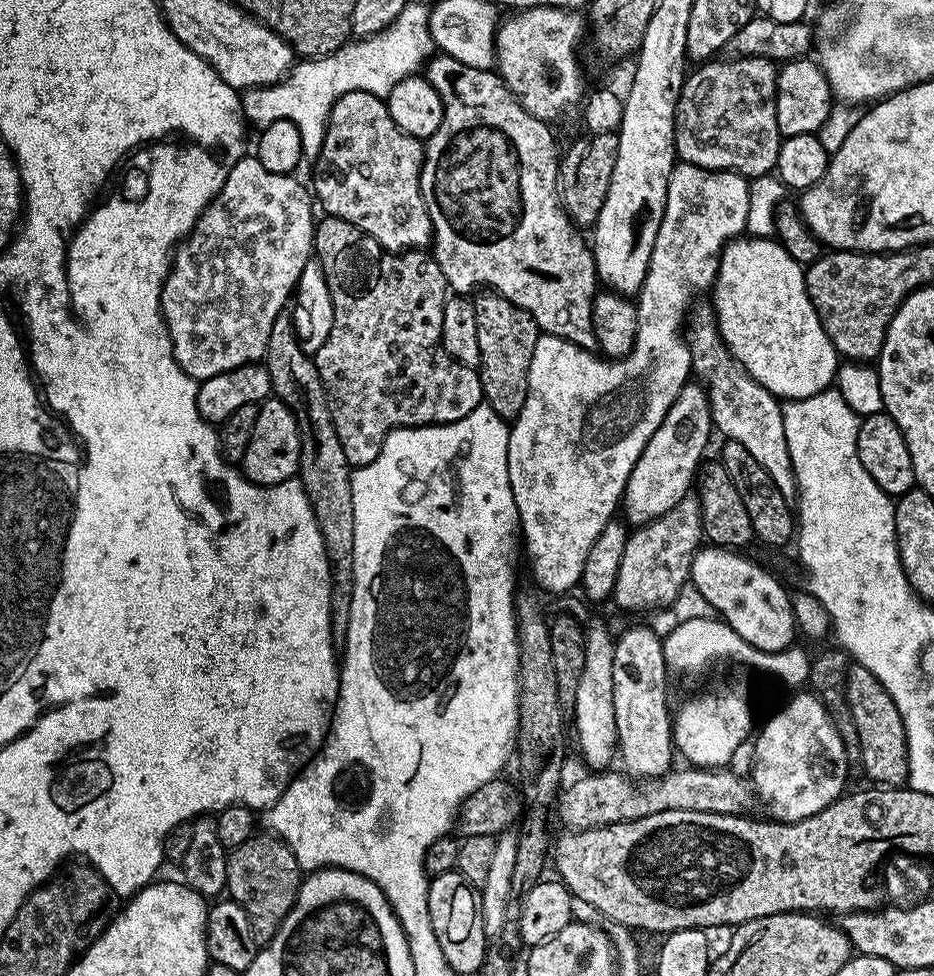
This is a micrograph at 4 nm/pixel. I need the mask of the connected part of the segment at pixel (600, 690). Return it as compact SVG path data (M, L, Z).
M588 624L584 637L586 638L586 662L582 665L582 678L578 678L578 694L570 705L570 712L576 715L576 740L580 743L580 752L592 770L604 770L614 760L617 751L616 727L614 726L614 646L613 633L608 633L604 624Z

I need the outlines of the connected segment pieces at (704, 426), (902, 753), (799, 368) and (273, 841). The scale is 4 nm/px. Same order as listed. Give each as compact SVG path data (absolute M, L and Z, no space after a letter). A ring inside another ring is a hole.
M689 382L684 385L678 398L674 398L674 406L666 410L662 426L658 426L650 442L646 442L646 450L642 450L626 482L622 516L629 525L649 524L654 518L666 514L666 510L674 510L674 506L678 506L678 502L682 502L682 498L693 491L694 481L706 456L704 447L711 436L714 436L714 429L708 395L700 383Z
M855 662L849 663L848 673L844 679L844 697L850 706L850 714L854 718L854 726L860 743L858 763L864 767L871 783L876 786L900 786L908 778L908 743L906 742L906 726L902 722L902 714L898 714L898 706L894 706L894 698L866 670L866 666Z
M737 238L729 240L720 254L720 271L710 289L716 307L716 328L730 354L763 388L781 401L810 398L833 387L838 367L838 353L814 306L804 281L805 265L799 264L775 238Z
M267 835L251 836L242 842L242 846L231 849L226 866L227 895L246 910L246 918L250 918L250 934L258 948L267 945L274 934L278 934L286 914L290 914L298 898L302 883L302 869L298 866L298 858L294 858L294 850L290 850L288 843L279 836Z

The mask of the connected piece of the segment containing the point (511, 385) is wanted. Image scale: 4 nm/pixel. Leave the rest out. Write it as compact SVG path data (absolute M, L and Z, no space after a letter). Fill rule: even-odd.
M481 291L474 303L478 318L478 371L484 400L505 422L511 422L520 413L522 406L526 406L530 358L534 358L534 346L542 333L530 313L514 306L514 302L494 291Z

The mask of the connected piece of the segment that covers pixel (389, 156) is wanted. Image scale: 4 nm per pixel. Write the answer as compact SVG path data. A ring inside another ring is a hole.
M351 92L350 94L342 94L342 98L338 98L338 102L334 102L334 106L330 110L328 124L324 127L324 141L320 147L320 155L314 161L316 173L312 176L310 188L314 193L315 199L318 201L319 207L321 204L325 208L323 211L327 215L337 216L354 226L358 226L358 230L362 230L368 236L372 236L383 246L386 252L424 250L432 244L432 223L430 222L430 214L426 210L424 199L420 193L420 171L423 165L424 144L417 140L416 137L406 134L397 126L394 118L390 118L390 110L388 109L387 103L381 97L370 94L369 92Z

